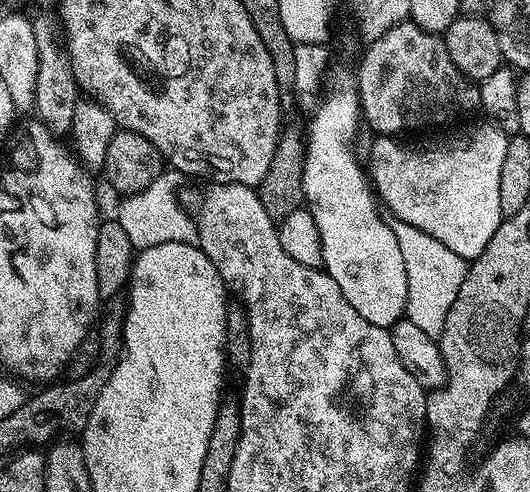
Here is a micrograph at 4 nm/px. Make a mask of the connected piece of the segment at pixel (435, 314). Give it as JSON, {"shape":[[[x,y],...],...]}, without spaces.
{"shape":[[[396,217],[391,223],[393,236],[397,236],[397,248],[401,248],[401,256],[405,256],[410,320],[421,328],[421,332],[438,336],[445,328],[445,318],[457,300],[457,292],[461,292],[461,280],[465,280],[467,275],[468,259],[457,256],[457,252],[449,252],[441,240],[433,240],[433,236],[421,232],[421,228],[413,228],[413,224],[405,224]]]}

